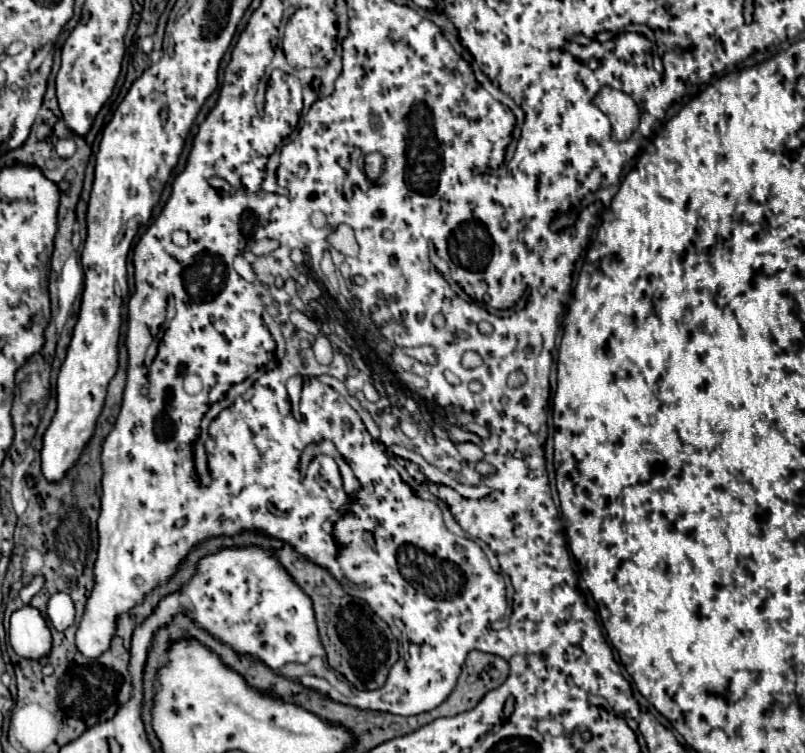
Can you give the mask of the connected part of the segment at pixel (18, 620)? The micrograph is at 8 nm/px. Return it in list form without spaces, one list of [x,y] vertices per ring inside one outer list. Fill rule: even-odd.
[[[25,604],[21,610],[13,612],[9,642],[13,650],[23,658],[47,656],[52,648],[52,638],[47,621],[33,606]],[[31,626],[37,626],[31,630]]]

